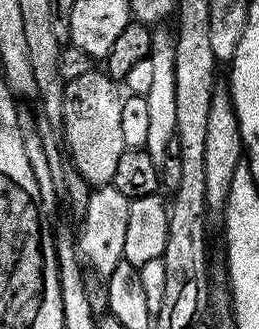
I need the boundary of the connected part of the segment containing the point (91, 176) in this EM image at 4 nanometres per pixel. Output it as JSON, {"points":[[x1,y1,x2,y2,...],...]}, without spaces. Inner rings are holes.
{"points":[[90,67,78,77,65,82,63,95,63,119,60,128,65,129,67,157,73,160,72,168,91,187,112,182,119,157,126,150,123,143,123,93,117,90,118,82,108,72],[101,72,101,73,100,73],[69,148,69,153,68,149]]}

